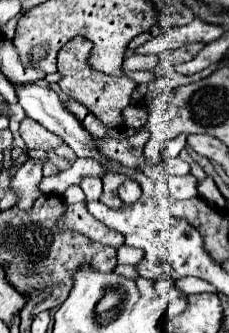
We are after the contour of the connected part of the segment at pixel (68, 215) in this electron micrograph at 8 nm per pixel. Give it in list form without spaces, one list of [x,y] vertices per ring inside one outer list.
[[[86,202],[68,204],[61,220],[57,220],[57,228],[79,232],[95,242],[101,242],[101,244],[107,244],[113,248],[119,248],[125,244],[123,234],[109,230],[105,224],[97,224],[97,220],[89,214]]]

